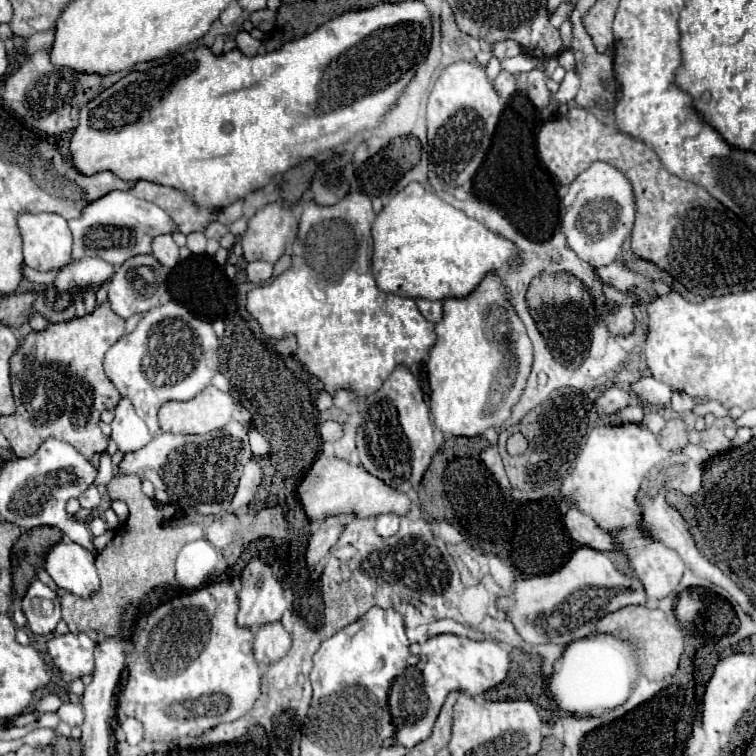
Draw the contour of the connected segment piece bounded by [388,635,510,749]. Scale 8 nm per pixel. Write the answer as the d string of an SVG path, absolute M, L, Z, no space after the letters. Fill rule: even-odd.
M436 635L422 643L420 661L414 667L408 667L390 685L388 709L396 727L396 733L392 737L394 747L412 749L420 741L428 739L440 713L440 707L450 691L460 689L472 697L480 695L504 681L508 665L508 651L490 639L472 641L458 635Z

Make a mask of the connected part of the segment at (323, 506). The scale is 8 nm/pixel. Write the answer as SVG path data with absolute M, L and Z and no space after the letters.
M320 455L308 471L308 475L302 479L298 487L298 497L306 509L306 515L312 521L340 513L356 513L360 517L374 517L382 513L406 515L414 505L406 493L400 493L390 485L384 485L384 481L372 477L372 473L368 473L362 465L352 465L338 457L328 459L326 455Z

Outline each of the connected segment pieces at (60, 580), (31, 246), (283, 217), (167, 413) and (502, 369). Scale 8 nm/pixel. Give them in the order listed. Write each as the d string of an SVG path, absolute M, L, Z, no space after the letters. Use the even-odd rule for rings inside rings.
M62 539L48 551L44 567L58 587L74 595L86 597L100 587L94 555L70 539Z
M22 213L18 229L22 235L24 265L36 271L50 271L68 263L72 233L66 219L54 213Z
M270 203L256 211L248 221L248 231L242 237L242 249L246 261L276 263L288 253L286 245L296 239L298 221L282 203Z
M206 387L190 401L168 401L160 407L158 421L162 431L172 433L208 433L212 429L224 427L236 401L230 393L224 393L216 387Z
M490 271L480 281L480 285L466 297L450 297L442 303L444 317L436 323L436 345L430 351L428 359L428 381L430 381L430 411L436 427L444 435L482 435L488 427L502 425L512 405L520 399L526 379L532 367L532 343L526 333L524 323L516 317L512 303L504 291L504 283L498 273Z

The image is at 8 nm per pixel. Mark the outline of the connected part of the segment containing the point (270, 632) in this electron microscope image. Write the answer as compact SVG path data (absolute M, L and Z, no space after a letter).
M280 621L262 625L256 631L254 639L254 657L256 661L268 665L282 659L292 647L292 635L282 627Z

